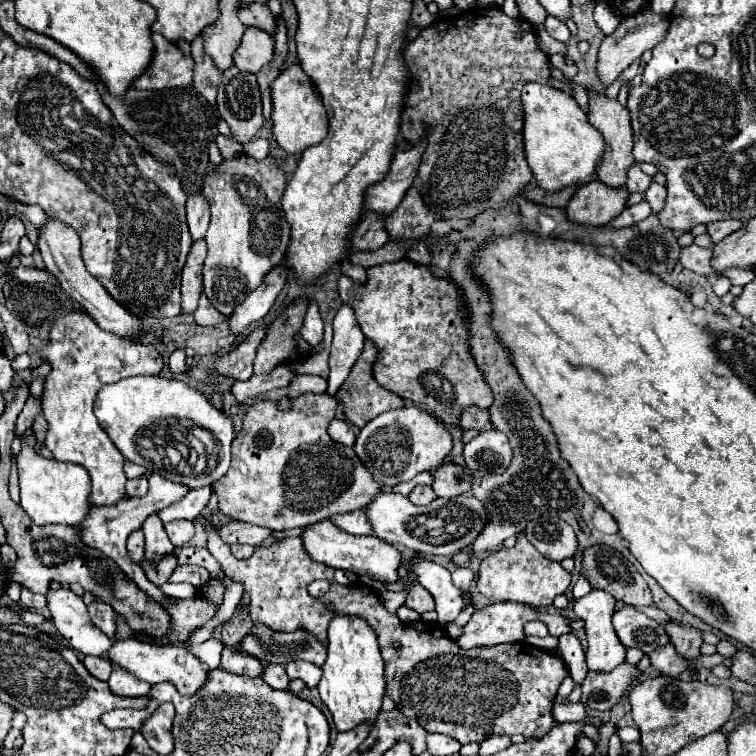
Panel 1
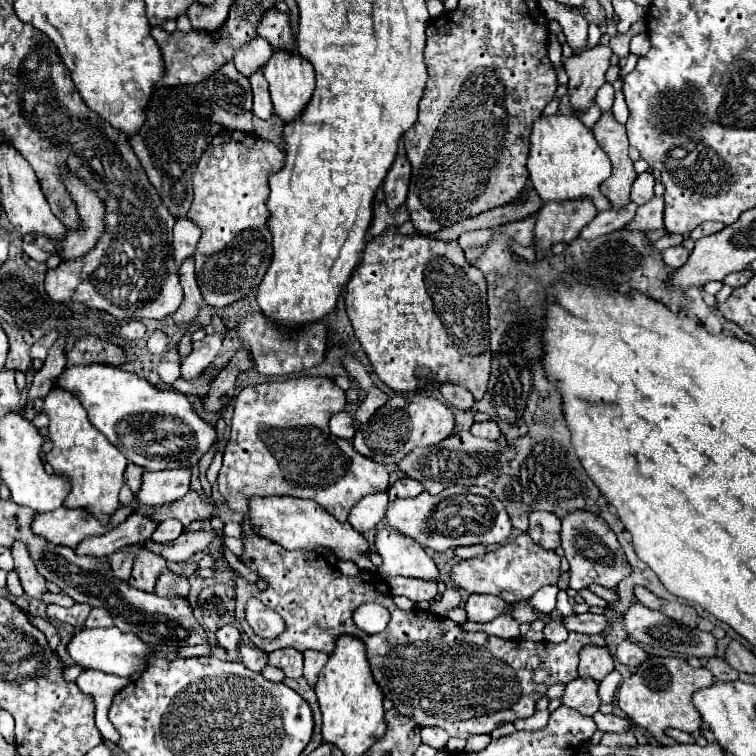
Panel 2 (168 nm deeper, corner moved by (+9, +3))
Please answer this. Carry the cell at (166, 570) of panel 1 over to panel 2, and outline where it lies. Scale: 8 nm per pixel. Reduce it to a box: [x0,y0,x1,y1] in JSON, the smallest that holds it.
[155,570,189,598]

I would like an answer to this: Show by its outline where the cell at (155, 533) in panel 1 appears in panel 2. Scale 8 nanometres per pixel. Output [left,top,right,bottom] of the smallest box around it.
[129,552,167,594]

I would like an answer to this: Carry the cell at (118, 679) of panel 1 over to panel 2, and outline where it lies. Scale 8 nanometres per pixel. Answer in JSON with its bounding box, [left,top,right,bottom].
[75,670,131,744]

